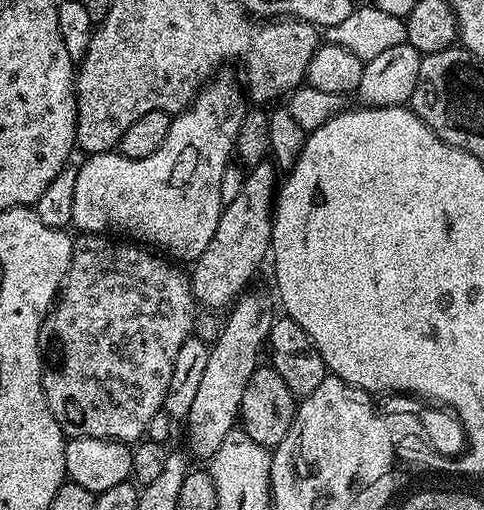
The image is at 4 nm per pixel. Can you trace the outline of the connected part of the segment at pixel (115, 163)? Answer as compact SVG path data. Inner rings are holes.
M220 79L209 80L188 108L172 116L166 142L162 142L162 146L158 146L154 154L135 160L120 155L116 150L97 152L89 155L85 164L79 165L78 183L74 185L72 224L80 227L81 233L123 234L141 245L151 246L165 253L173 252L177 261L194 262L206 250L206 246L210 246L210 238L214 238L214 230L218 230L218 218L222 211L222 174L229 171L228 159L233 159L236 135L243 126L246 111L246 96L241 85L236 85L232 80Z

